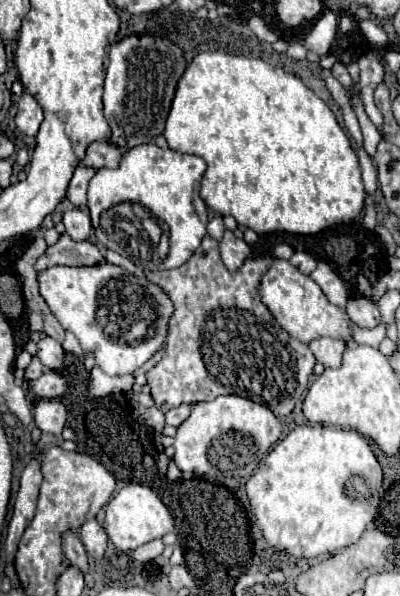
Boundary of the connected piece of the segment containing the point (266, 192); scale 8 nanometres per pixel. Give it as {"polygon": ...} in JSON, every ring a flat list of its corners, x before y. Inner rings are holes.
{"polygon":[[222,50,200,52,178,84,164,138,172,150,200,156,208,164,200,190,206,206,222,216,234,216,238,224,258,234,318,234,330,226,354,222,364,208,366,192,358,154,334,112,300,78,272,68,260,58,234,56]]}

